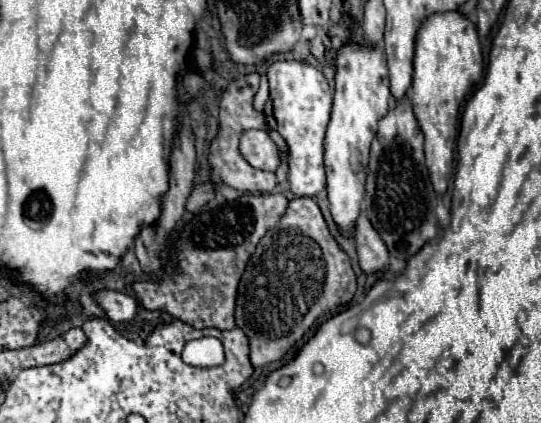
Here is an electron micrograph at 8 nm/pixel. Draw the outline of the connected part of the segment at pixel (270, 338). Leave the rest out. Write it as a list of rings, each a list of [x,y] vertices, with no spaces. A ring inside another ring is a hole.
[[[291,200],[279,224],[259,240],[237,288],[235,324],[249,338],[251,364],[265,366],[281,360],[321,314],[333,314],[337,304],[349,302],[355,288],[351,260],[331,236],[317,202]]]

